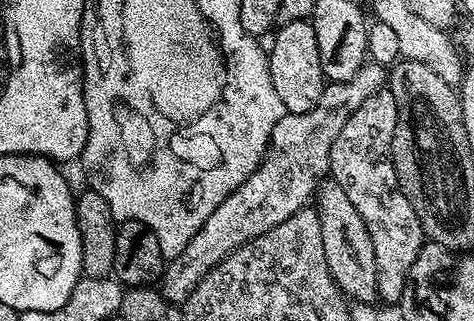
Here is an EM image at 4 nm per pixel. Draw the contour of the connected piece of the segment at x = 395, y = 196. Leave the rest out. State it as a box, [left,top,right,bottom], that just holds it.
[330,88,425,303]

